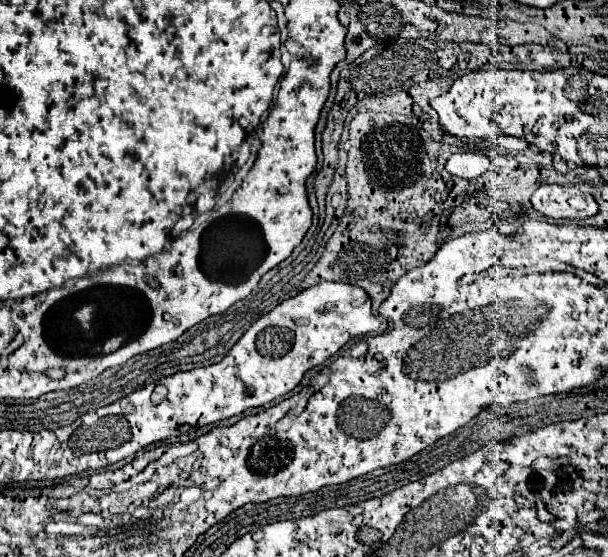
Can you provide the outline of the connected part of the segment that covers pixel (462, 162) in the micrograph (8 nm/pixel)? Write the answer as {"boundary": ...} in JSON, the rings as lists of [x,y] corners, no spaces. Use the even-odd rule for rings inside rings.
{"boundary":[[[456,152],[448,158],[446,170],[460,178],[478,178],[490,168],[490,160],[486,154],[474,152]]]}

